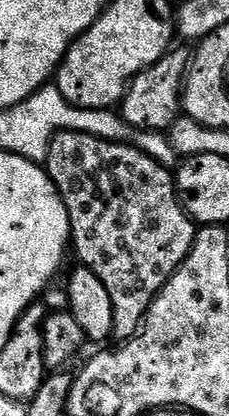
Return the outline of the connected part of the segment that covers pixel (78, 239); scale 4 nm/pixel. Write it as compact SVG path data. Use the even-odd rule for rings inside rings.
M59 131L52 138L46 170L68 210L74 255L76 251L84 262L81 264L106 285L112 306L112 335L127 341L140 328L156 295L182 265L196 240L197 224L188 216L176 194L173 172L130 145L111 143L77 131Z

